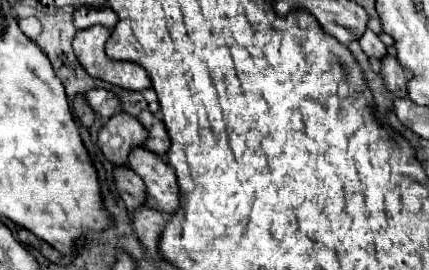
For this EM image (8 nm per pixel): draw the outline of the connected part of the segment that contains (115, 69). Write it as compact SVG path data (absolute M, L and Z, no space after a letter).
M93 26L89 30L79 30L73 40L73 50L81 66L99 80L115 84L125 90L141 92L151 88L151 80L145 68L133 62L115 62L105 54L105 42L111 30L105 26Z

